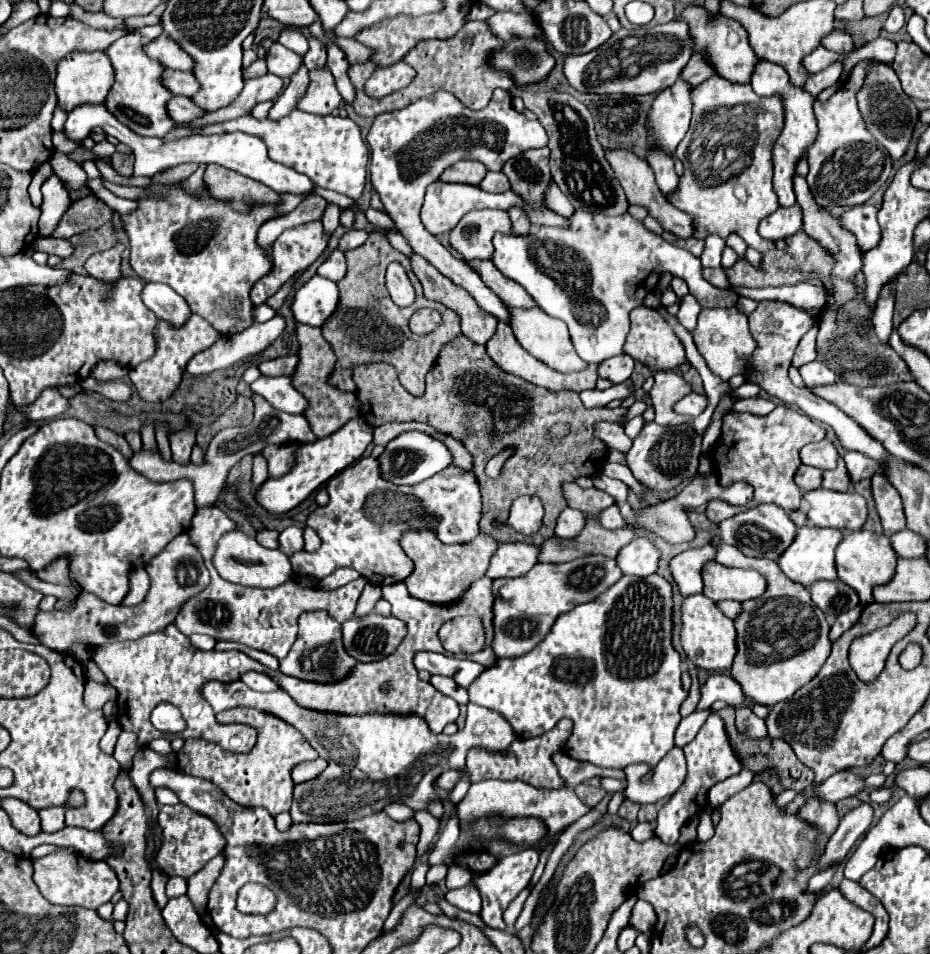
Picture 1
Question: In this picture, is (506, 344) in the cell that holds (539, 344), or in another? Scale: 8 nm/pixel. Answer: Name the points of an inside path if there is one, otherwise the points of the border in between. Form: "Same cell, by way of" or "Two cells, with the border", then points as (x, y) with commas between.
Two cells, with the border (511, 326), (518, 342), (534, 358), (541, 360), (550, 368), (564, 374), (569, 374), (581, 372), (589, 365)

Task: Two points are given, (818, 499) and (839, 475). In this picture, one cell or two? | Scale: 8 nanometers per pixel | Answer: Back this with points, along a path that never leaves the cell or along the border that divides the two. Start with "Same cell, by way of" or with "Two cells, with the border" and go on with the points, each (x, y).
Two cells, with the border (821, 487), (836, 492), (847, 492), (852, 490)

